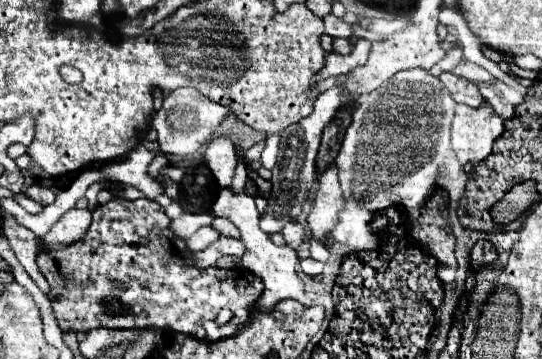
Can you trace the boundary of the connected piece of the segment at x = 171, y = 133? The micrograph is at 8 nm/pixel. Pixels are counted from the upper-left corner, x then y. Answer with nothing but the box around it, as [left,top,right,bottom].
[148,88,230,156]

